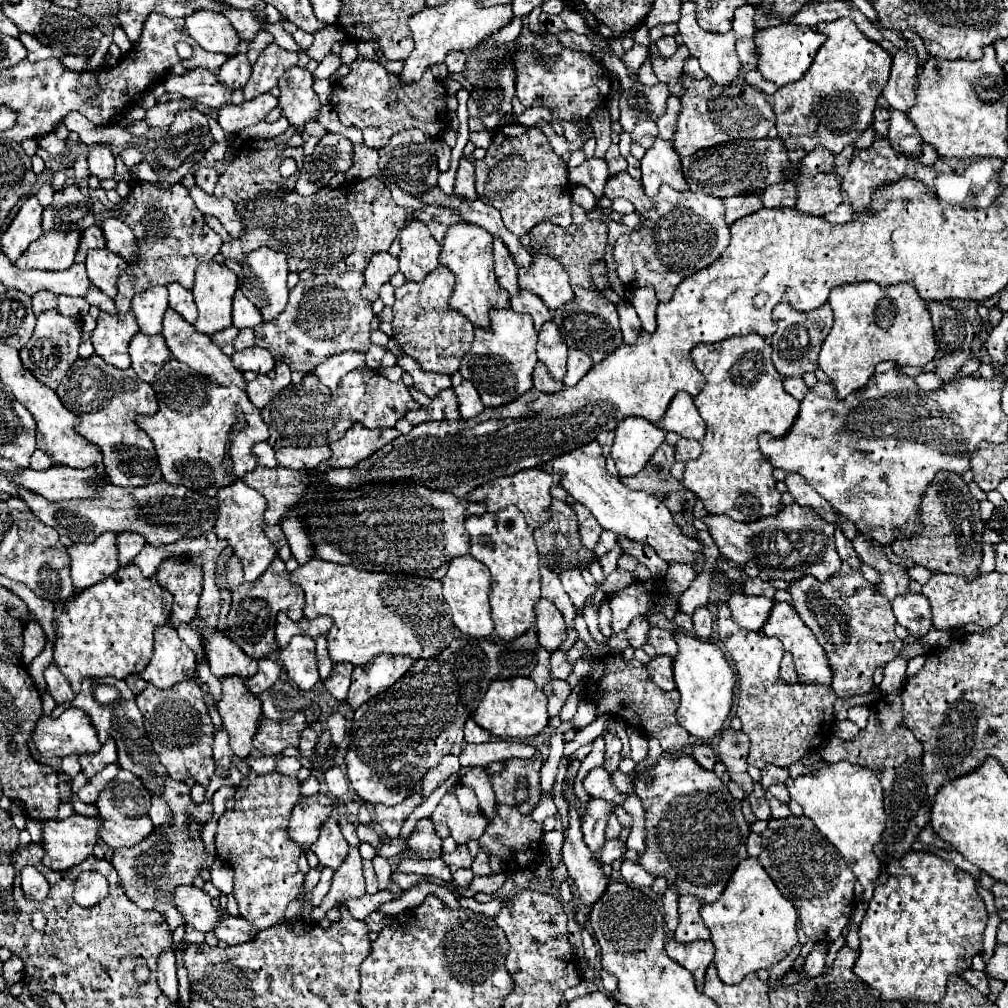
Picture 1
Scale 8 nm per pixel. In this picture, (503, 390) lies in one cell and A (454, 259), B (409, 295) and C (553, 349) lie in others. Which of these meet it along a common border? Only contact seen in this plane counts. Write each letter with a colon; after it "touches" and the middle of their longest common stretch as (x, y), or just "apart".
A: touches (490, 319)
B: touches (469, 349)
C: touches (536, 347)

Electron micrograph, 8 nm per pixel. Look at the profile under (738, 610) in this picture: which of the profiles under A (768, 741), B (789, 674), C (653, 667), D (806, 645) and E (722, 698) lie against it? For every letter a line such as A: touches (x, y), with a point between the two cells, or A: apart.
A: touches (738, 622)
B: apart
C: apart
D: touches (767, 617)
E: apart

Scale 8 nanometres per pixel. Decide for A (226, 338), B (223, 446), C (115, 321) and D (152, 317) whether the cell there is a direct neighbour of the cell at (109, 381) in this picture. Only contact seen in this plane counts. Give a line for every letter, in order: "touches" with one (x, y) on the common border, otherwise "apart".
A: apart
B: touches (147, 433)
C: touches (111, 364)
D: apart

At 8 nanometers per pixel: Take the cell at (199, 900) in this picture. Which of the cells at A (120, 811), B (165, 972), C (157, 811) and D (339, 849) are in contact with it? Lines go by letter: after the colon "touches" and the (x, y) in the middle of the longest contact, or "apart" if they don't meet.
A: apart
B: apart
C: apart
D: apart

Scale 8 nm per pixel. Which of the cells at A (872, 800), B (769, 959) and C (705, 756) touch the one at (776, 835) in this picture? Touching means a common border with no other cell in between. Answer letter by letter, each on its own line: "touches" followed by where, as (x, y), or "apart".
A: touches (831, 844)
B: touches (783, 896)
C: apart

